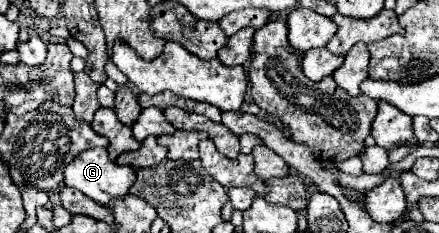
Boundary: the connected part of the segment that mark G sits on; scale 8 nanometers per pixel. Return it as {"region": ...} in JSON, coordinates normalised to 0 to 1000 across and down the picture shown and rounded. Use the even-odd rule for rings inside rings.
{"region":[[[205,635],[182,652],[146,730],[146,790],[159,807],[182,815],[200,850],[210,850],[223,876],[246,876],[255,850],[273,850],[292,833],[292,807],[305,790],[305,721],[301,712],[269,712],[246,678],[241,635]]]}

